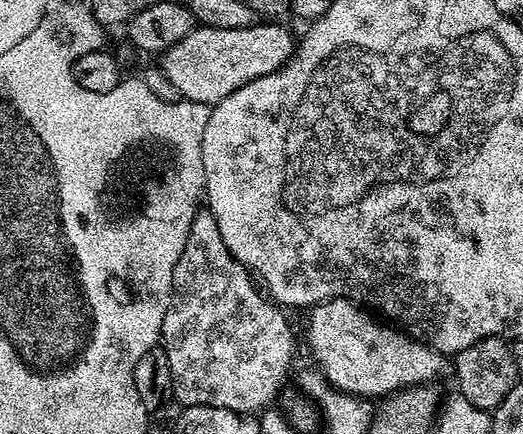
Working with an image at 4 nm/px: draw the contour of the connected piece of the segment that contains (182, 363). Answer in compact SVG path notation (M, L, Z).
M209 212L196 213L193 224L189 228L189 236L185 240L185 248L181 252L181 260L177 260L177 268L173 272L171 303L165 312L165 320L161 324L161 348L169 360L171 394L173 398L179 401L178 405L180 407L212 406L213 408L229 408L233 412L248 416L270 407L274 403L271 401L275 397L277 397L276 399L280 397L279 389L282 388L283 381L286 380L287 373L291 370L291 357L295 354L295 338L291 335L291 322L283 314L286 314L284 307L276 304L270 297L264 296L260 287L253 281L252 275L231 255L229 248L225 248L225 240L221 240L221 230L217 228L217 220L213 220L213 216Z

